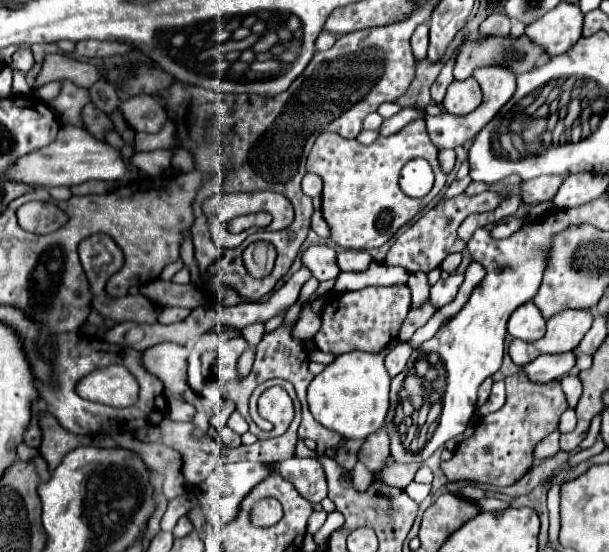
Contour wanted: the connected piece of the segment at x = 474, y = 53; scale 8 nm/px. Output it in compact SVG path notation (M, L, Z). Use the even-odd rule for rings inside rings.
M489 35L489 37L465 37L463 43L459 45L457 57L455 57L455 69L453 69L453 77L457 81L465 81L473 75L475 69L485 67L485 65L503 65L507 69L511 69L515 75L521 73L529 73L535 69L539 57L545 57L545 49L533 45L533 41L529 41L527 35L521 37L497 37L497 35Z

